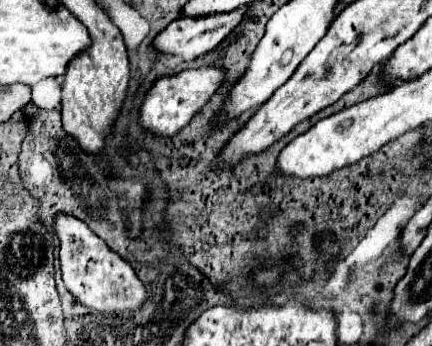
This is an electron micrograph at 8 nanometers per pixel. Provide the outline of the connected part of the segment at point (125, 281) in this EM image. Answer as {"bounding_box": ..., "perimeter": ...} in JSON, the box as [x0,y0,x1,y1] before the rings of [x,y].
{"bounding_box":[53,214,147,312],"perimeter":[[[55,214],[53,218],[53,230],[61,242],[61,274],[65,288],[73,294],[75,302],[97,310],[97,312],[125,312],[125,310],[137,310],[147,300],[147,290],[143,282],[137,278],[135,270],[119,258],[113,250],[105,246],[105,242],[85,224],[79,222],[79,218],[73,218],[69,214]]]}

